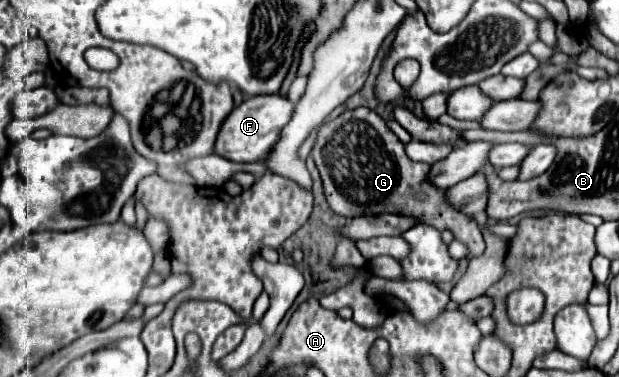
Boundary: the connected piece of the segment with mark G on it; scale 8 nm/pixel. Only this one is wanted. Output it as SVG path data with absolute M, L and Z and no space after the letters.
M364 106L346 110L320 126L310 156L320 172L326 202L336 214L346 218L382 212L408 216L440 232L450 230L454 240L468 248L470 258L484 252L484 238L476 222L446 204L444 190L434 188L426 178L430 170L428 164L412 162L404 152L404 144L374 110Z

